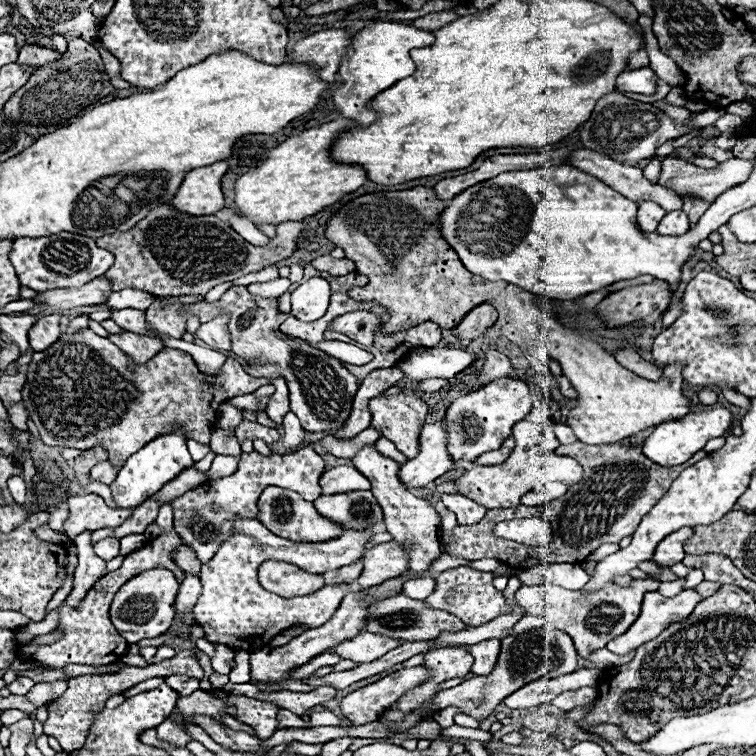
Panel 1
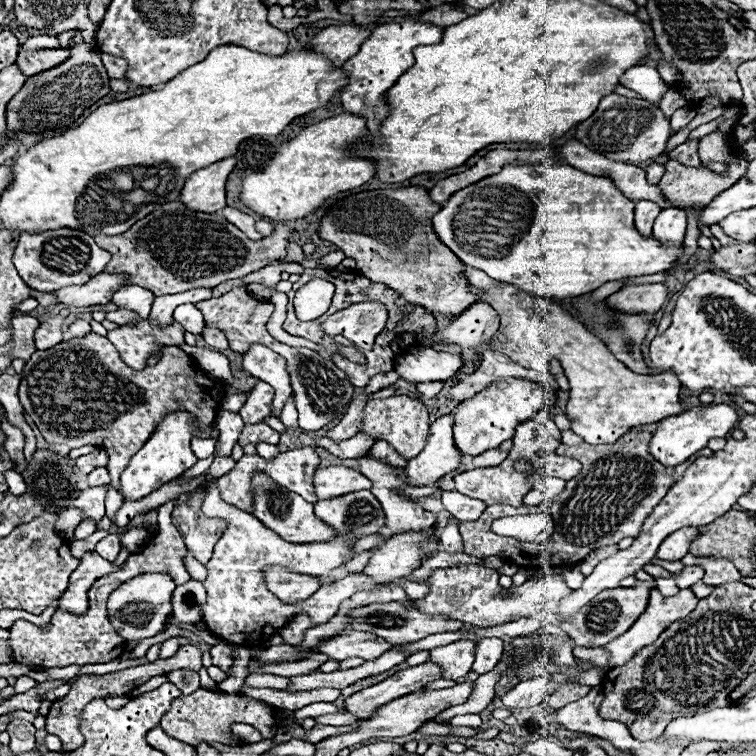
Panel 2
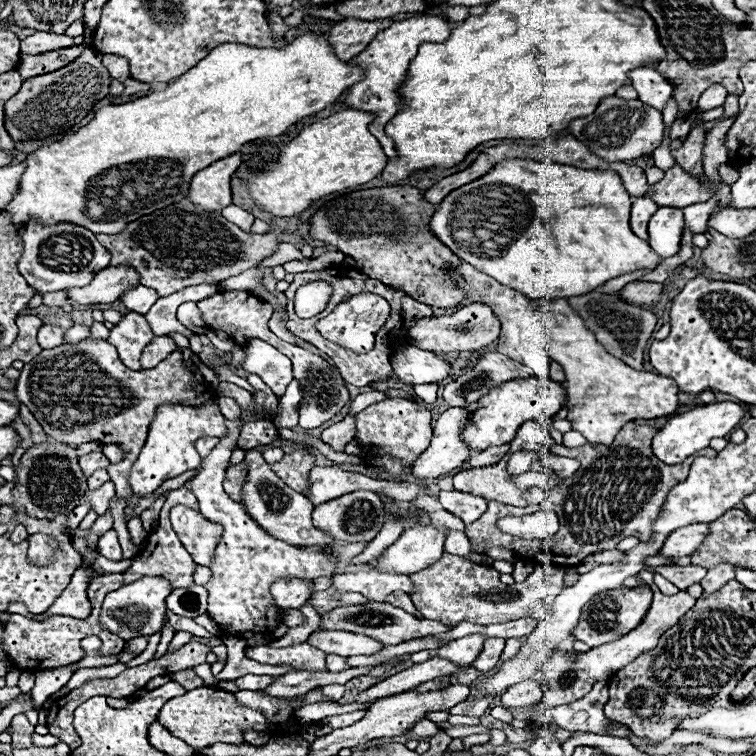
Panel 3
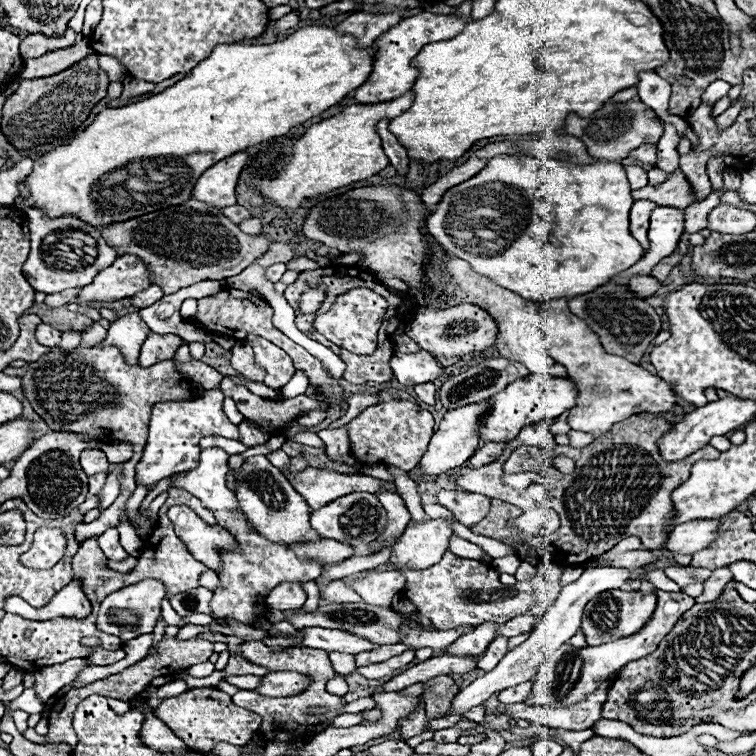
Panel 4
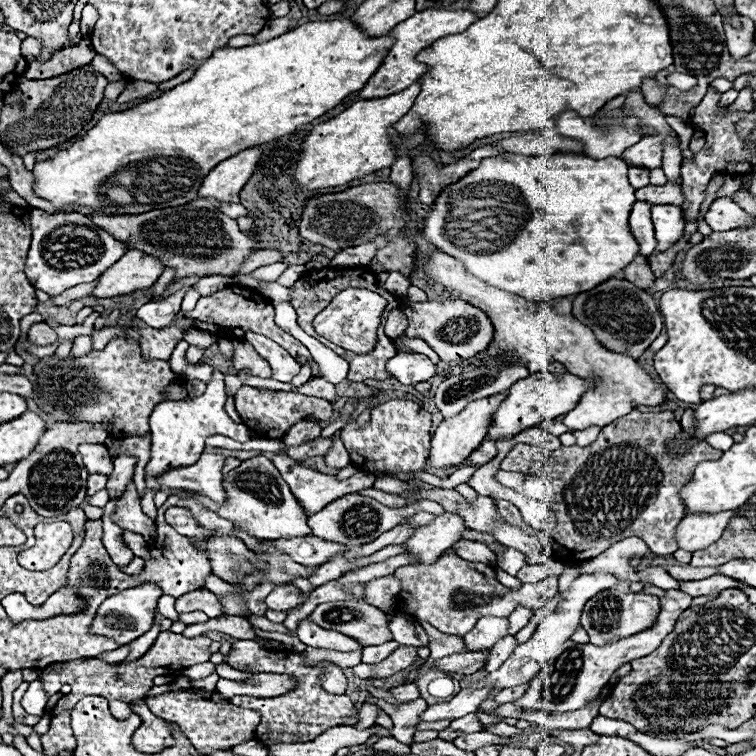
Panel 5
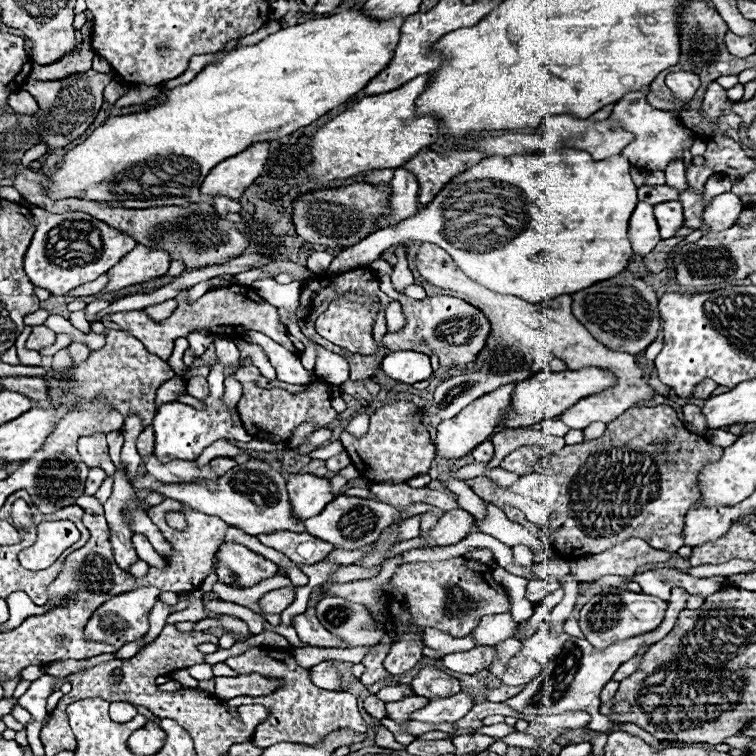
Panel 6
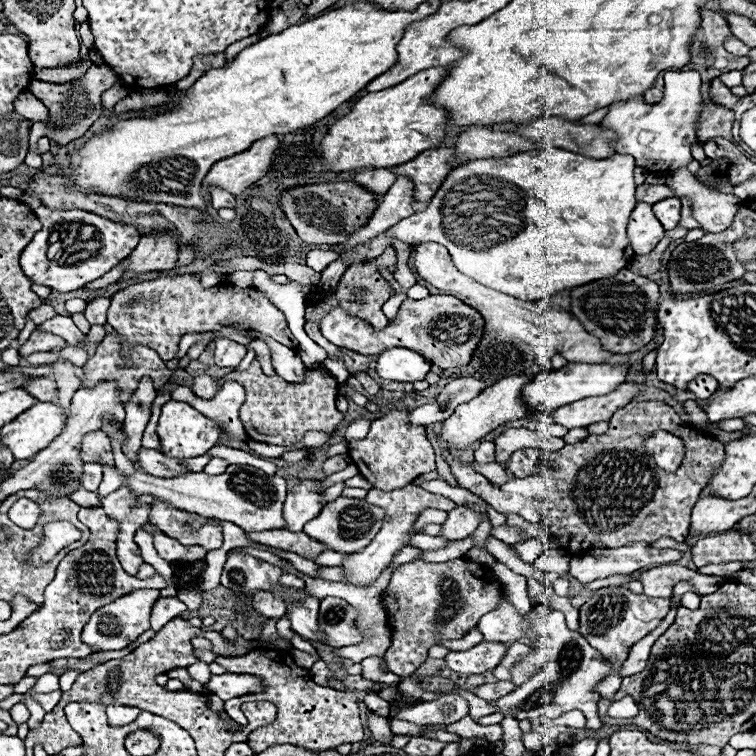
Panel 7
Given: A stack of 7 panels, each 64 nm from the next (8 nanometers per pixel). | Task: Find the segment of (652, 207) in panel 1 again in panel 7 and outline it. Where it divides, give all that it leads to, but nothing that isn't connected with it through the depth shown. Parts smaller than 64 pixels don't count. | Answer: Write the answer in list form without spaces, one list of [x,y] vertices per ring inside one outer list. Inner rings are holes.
[[[638,202],[628,224],[628,240],[638,256],[648,254],[664,238],[664,228],[656,220],[652,206]]]

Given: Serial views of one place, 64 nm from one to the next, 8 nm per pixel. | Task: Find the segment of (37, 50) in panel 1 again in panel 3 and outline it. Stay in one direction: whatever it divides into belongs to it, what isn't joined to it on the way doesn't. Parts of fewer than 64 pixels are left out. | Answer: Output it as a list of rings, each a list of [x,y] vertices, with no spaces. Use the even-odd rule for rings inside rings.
[[[84,44],[72,46],[72,48],[60,48],[44,54],[20,54],[18,72],[26,80],[32,76],[48,74],[52,70],[60,70],[60,66],[66,66],[68,62],[72,62],[72,58],[80,56],[82,50],[84,50]]]

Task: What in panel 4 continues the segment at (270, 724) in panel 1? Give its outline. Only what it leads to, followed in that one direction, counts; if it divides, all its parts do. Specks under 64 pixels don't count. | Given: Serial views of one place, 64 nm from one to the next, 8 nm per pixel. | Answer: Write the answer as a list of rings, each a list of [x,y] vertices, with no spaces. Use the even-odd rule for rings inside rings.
[[[196,688],[196,690],[188,690],[184,694],[180,694],[180,696],[166,698],[156,708],[156,714],[192,750],[204,752],[204,754],[210,752],[220,742],[228,742],[228,744],[236,744],[236,746],[248,744],[252,734],[256,734],[262,724],[262,718],[256,712],[234,706],[232,698],[228,694],[214,690],[214,688]]]

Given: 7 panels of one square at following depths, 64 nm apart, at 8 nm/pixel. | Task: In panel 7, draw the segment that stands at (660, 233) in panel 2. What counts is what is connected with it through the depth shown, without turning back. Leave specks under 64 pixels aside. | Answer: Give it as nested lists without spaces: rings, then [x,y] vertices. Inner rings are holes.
[[[666,198],[664,202],[656,202],[652,206],[656,218],[662,222],[664,230],[674,230],[680,222],[680,200],[678,198]]]

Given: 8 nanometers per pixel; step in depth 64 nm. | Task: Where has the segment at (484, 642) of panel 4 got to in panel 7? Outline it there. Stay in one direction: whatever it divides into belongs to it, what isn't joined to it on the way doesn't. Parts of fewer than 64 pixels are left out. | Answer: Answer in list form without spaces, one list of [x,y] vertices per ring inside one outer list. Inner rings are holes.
[[[504,596],[502,604],[498,610],[484,614],[478,622],[478,630],[482,632],[486,642],[514,642],[520,640],[522,636],[526,636],[528,628],[534,622],[530,620],[530,616],[520,616],[514,606],[508,602],[508,598]]]

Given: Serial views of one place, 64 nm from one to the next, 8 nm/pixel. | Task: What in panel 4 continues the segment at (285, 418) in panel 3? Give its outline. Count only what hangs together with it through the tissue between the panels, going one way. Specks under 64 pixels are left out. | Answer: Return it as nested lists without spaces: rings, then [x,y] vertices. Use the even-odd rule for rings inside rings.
[[[296,372],[294,378],[290,380],[280,391],[283,398],[292,398],[304,394],[309,385],[308,378],[302,372]]]

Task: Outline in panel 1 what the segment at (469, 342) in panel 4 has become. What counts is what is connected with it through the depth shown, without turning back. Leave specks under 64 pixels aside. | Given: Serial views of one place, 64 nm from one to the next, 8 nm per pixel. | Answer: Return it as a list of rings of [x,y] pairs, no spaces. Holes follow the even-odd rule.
[[[480,304],[464,316],[462,324],[458,324],[452,330],[452,334],[462,340],[476,340],[484,336],[490,326],[494,326],[496,318],[498,318],[498,312],[492,304]]]

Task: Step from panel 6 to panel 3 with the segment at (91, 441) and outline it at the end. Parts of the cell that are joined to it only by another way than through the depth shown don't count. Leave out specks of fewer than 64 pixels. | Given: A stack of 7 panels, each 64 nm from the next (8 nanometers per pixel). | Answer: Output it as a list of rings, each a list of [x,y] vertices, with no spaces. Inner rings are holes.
[[[90,452],[86,456],[80,456],[78,462],[80,462],[80,468],[82,468],[84,476],[90,476],[98,468],[108,468],[110,466],[110,460],[102,452]]]

